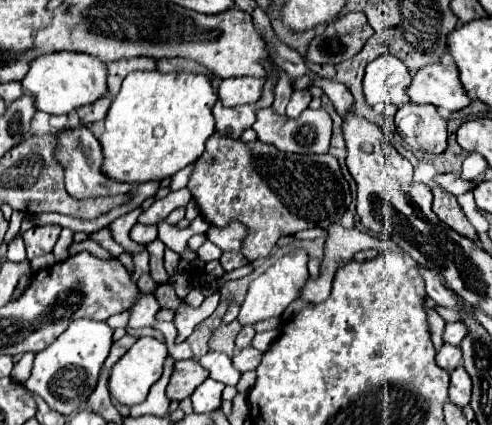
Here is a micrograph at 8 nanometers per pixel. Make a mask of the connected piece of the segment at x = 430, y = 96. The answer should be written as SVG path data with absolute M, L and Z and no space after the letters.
M441 62L421 68L413 78L407 94L415 104L443 106L449 112L459 112L471 102L459 82L457 66L445 66Z

